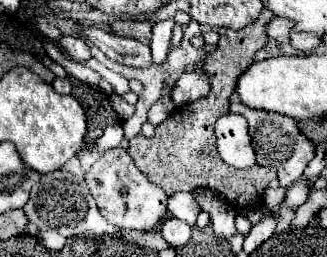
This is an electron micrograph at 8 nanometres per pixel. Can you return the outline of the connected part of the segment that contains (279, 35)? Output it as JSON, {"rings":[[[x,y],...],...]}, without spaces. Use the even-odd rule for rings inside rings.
{"rings":[[[271,19],[271,23],[267,25],[267,35],[269,39],[277,41],[277,43],[289,43],[289,33],[291,33],[291,21],[287,19]]]}

